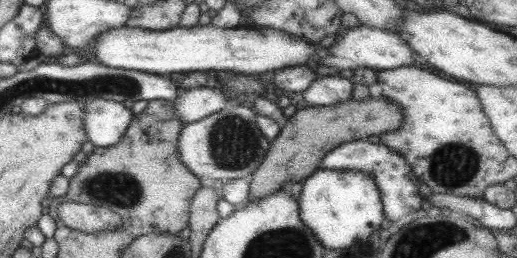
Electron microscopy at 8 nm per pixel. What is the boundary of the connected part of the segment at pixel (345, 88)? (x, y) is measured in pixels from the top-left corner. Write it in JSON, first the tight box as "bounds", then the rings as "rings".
{"bounds":[302,74,354,107],"rings":[[[340,74],[322,76],[302,92],[307,107],[332,106],[351,99],[354,84]]]}

